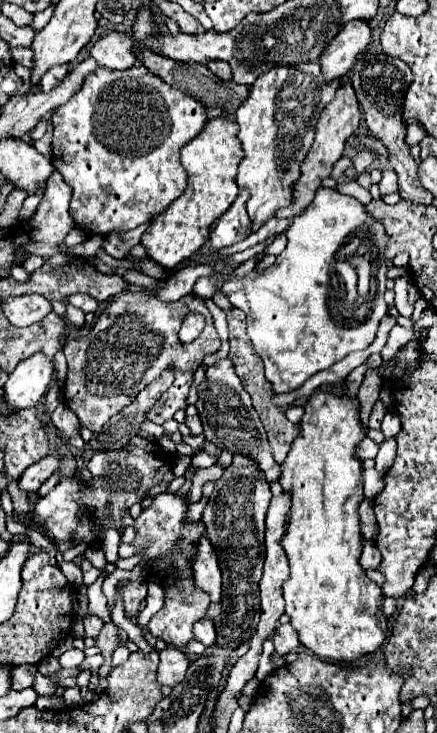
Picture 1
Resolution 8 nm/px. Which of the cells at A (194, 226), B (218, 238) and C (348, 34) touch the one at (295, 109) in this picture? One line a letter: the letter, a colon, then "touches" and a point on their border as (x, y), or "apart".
A: touches (241, 155)
B: touches (245, 207)
C: touches (325, 75)

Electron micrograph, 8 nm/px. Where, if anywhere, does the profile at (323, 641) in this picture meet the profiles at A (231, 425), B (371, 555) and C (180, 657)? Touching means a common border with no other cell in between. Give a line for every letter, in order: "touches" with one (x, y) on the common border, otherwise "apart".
A: touches (280, 471)
B: touches (361, 555)
C: apart

